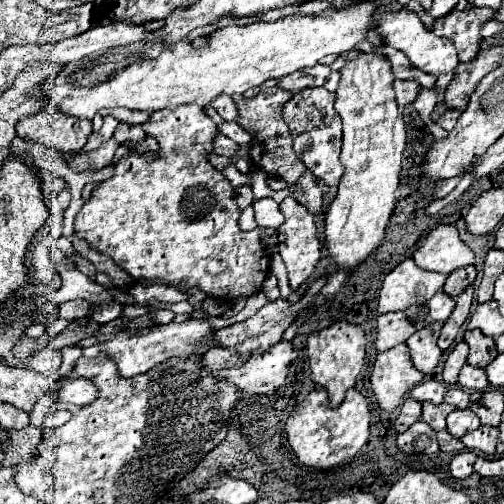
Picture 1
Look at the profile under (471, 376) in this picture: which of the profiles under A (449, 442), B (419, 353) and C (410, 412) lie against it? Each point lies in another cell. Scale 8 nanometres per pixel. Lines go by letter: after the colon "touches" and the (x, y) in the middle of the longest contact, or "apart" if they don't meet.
A: apart
B: apart
C: apart

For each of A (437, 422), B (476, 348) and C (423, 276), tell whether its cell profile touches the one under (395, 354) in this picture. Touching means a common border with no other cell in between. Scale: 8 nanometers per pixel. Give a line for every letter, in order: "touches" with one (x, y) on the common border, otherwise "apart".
A: apart
B: apart
C: apart

